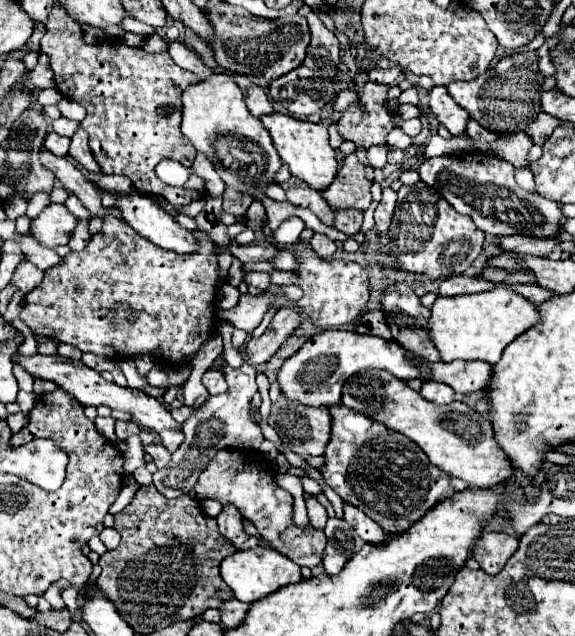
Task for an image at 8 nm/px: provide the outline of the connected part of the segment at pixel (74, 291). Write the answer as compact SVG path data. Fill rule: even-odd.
M106 216L102 230L90 238L82 252L70 252L58 266L44 272L42 284L26 294L20 318L34 334L74 344L82 352L94 352L114 360L150 354L160 366L184 366L182 362L190 362L198 348L202 348L202 344L216 332L216 292L224 282L212 236L208 232L194 230L194 240L202 244L194 256L176 254L138 236L124 220ZM120 306L128 314L120 316Z

